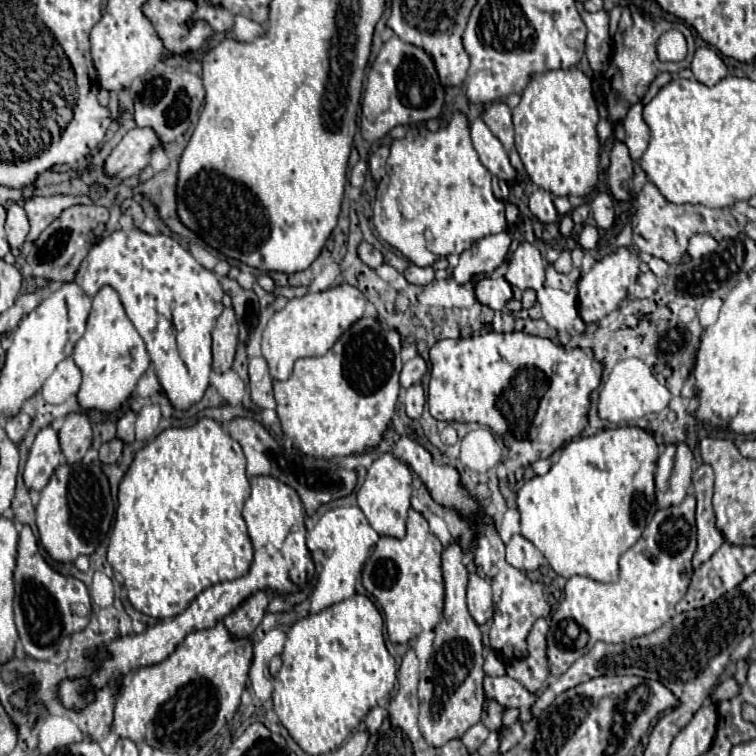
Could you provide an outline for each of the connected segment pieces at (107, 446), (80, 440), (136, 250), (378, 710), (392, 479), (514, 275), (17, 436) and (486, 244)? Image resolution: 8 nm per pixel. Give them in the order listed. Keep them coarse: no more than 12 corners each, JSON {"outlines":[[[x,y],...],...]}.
{"outlines":[[[123,440],[103,442],[99,458],[105,464],[115,464],[121,458]],[[69,414],[59,430],[67,462],[83,460],[93,442],[89,416]],[[117,230],[75,280],[119,292],[177,410],[203,398],[223,288],[171,236]],[[375,706],[365,718],[365,728],[375,732],[387,718],[387,708]],[[379,456],[357,504],[381,536],[403,538],[411,470]],[[521,242],[509,258],[505,280],[539,290],[545,264],[533,244]],[[19,412],[7,420],[5,430],[19,444],[31,426],[31,416]],[[513,230],[489,234],[459,256],[461,284],[491,274],[507,256]]]}

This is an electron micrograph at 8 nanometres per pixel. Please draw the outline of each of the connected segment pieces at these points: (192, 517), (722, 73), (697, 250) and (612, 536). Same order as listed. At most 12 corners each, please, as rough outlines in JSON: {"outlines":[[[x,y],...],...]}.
{"outlines":[[[171,426],[119,484],[107,562],[173,618],[243,576],[243,448]],[[697,48],[691,62],[695,78],[715,86],[727,76],[715,50]],[[695,234],[687,252],[691,258],[713,252],[719,242],[709,234]],[[637,426],[571,440],[519,488],[563,578],[615,582],[659,508]]]}

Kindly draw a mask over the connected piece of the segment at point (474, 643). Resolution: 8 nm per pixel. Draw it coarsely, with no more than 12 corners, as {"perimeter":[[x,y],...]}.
{"perimeter":[[459,544],[443,550],[445,610],[419,680],[429,746],[481,722],[483,644]]}

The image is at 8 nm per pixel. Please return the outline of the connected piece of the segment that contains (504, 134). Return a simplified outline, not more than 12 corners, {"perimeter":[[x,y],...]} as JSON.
{"perimeter":[[491,104],[483,122],[501,140],[513,168],[523,174],[523,164],[513,144],[511,108]]}

